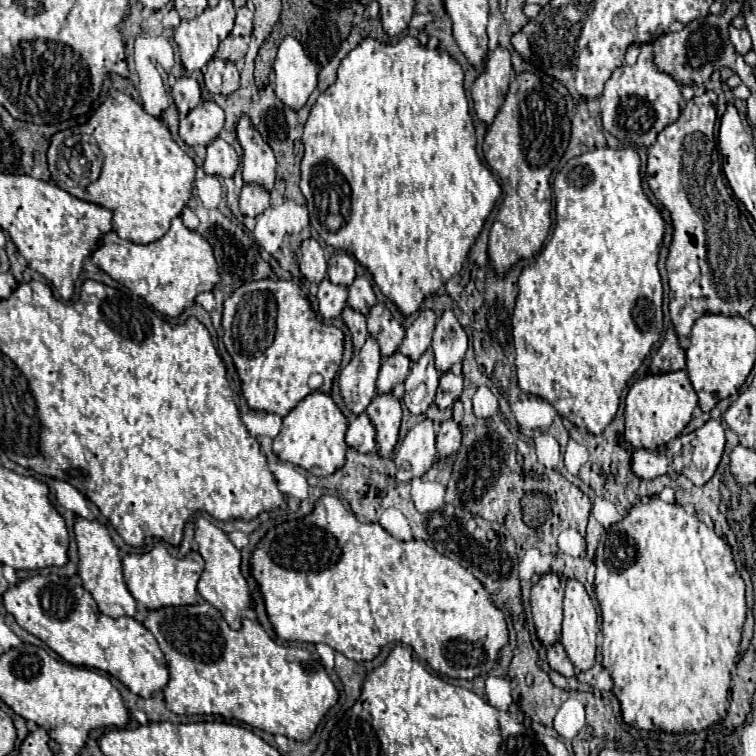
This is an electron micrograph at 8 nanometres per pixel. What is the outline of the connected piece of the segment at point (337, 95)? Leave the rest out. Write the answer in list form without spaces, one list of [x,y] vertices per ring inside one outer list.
[[[404,35],[398,43],[394,45],[384,45],[378,39],[366,37],[358,43],[356,49],[352,49],[340,63],[338,67],[338,79],[332,83],[314,103],[310,109],[310,117],[304,125],[304,135],[302,135],[306,153],[302,159],[302,181],[300,189],[302,195],[308,201],[308,211],[310,211],[310,225],[324,237],[328,245],[334,249],[346,249],[352,253],[374,277],[376,285],[380,291],[396,303],[396,307],[404,313],[410,315],[414,313],[422,299],[426,295],[432,295],[444,285],[452,275],[456,275],[462,269],[462,261],[466,259],[472,243],[476,241],[478,233],[482,231],[482,225],[486,217],[490,215],[496,199],[500,197],[502,189],[492,171],[480,161],[476,153],[476,129],[470,117],[470,107],[468,99],[464,93],[464,71],[462,67],[448,55],[442,53],[440,49],[428,49],[420,45],[420,41],[412,35]]]

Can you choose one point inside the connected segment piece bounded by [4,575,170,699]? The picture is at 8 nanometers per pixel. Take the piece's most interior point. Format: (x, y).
(62, 613)

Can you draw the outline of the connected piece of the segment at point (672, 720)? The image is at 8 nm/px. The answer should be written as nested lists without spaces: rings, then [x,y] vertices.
[[[650,497],[648,503],[638,503],[634,505],[626,517],[610,529],[606,529],[600,537],[598,551],[596,551],[596,581],[594,581],[596,597],[600,603],[602,611],[602,665],[610,671],[614,679],[614,695],[620,701],[622,707],[622,717],[626,723],[638,727],[638,729],[662,729],[668,733],[686,733],[686,731],[702,731],[710,727],[716,721],[722,721],[726,717],[728,709],[728,687],[730,687],[730,667],[734,665],[738,657],[738,645],[740,645],[740,635],[742,627],[746,621],[746,585],[740,573],[736,571],[734,557],[732,557],[732,547],[722,535],[716,535],[716,531],[706,525],[696,513],[688,513],[682,505],[678,503],[664,503],[660,497]]]

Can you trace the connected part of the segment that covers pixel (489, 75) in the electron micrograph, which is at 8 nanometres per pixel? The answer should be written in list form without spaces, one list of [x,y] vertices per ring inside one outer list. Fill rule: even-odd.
[[[498,45],[494,51],[488,53],[484,71],[476,77],[472,85],[472,101],[476,115],[482,123],[490,125],[504,103],[508,83],[512,79],[512,63],[510,63],[510,51],[502,45]]]

